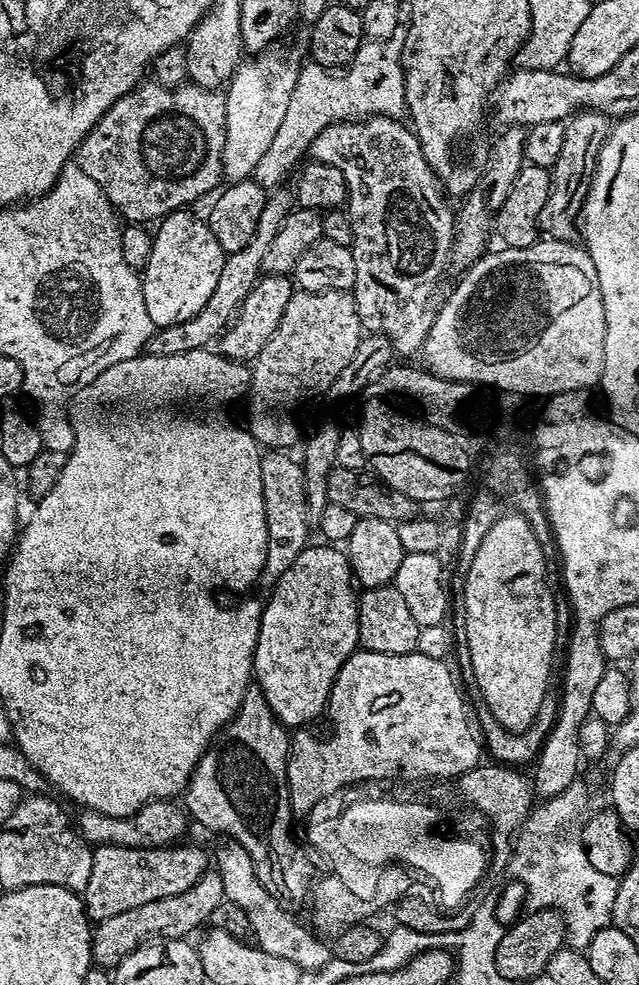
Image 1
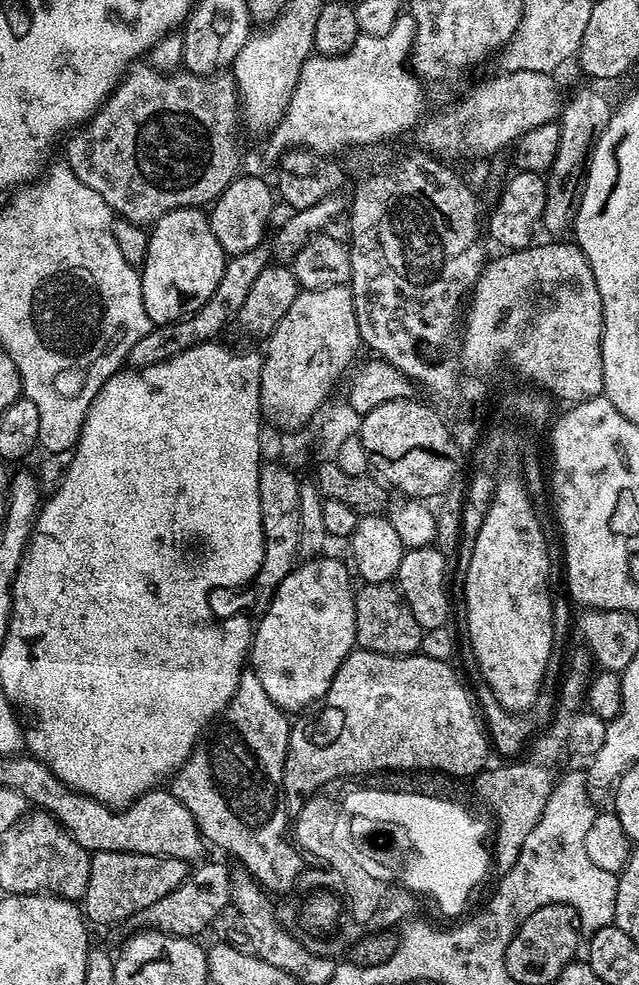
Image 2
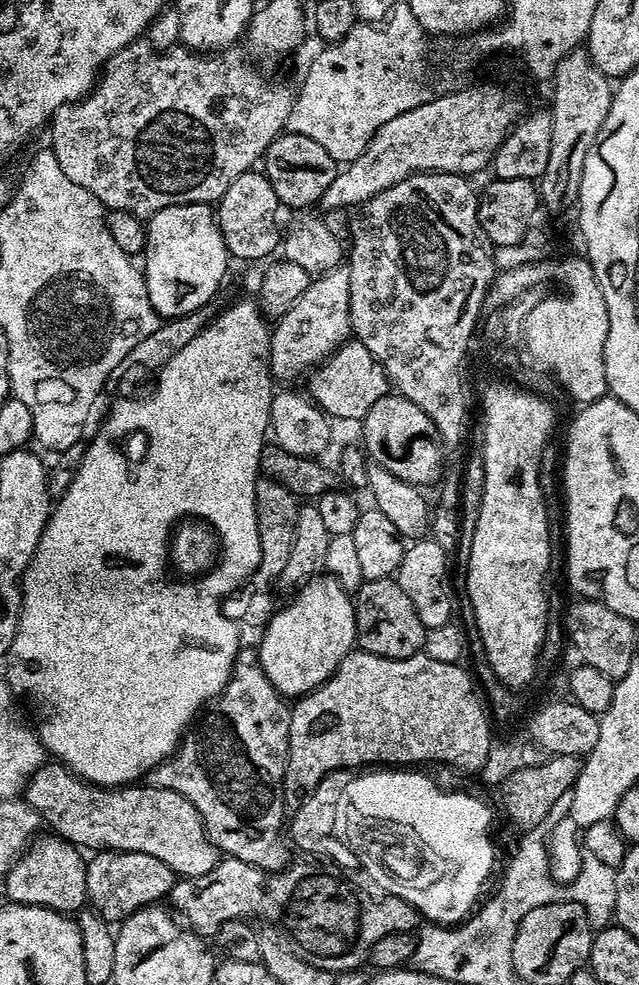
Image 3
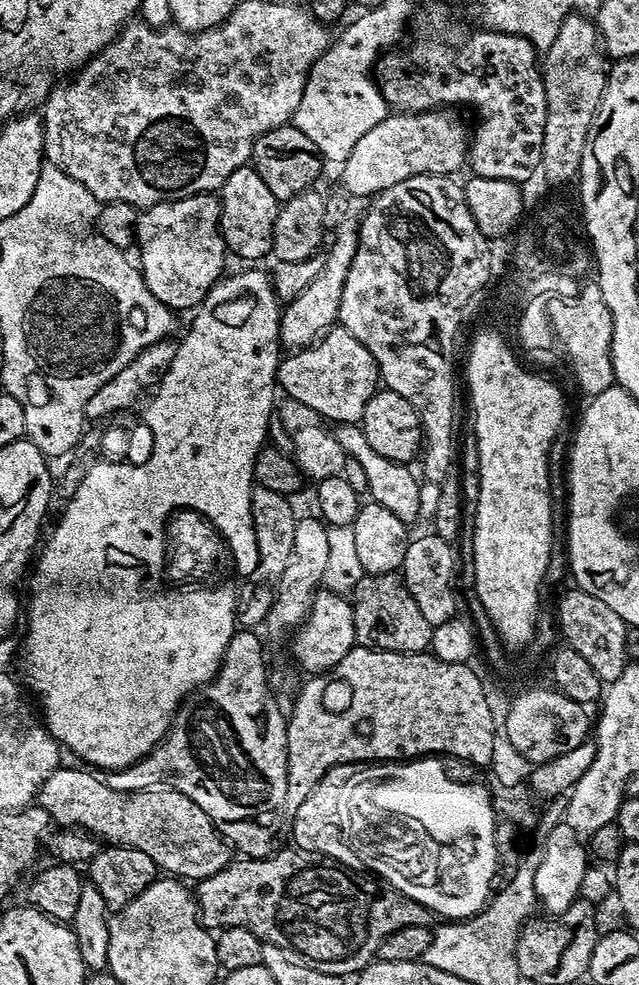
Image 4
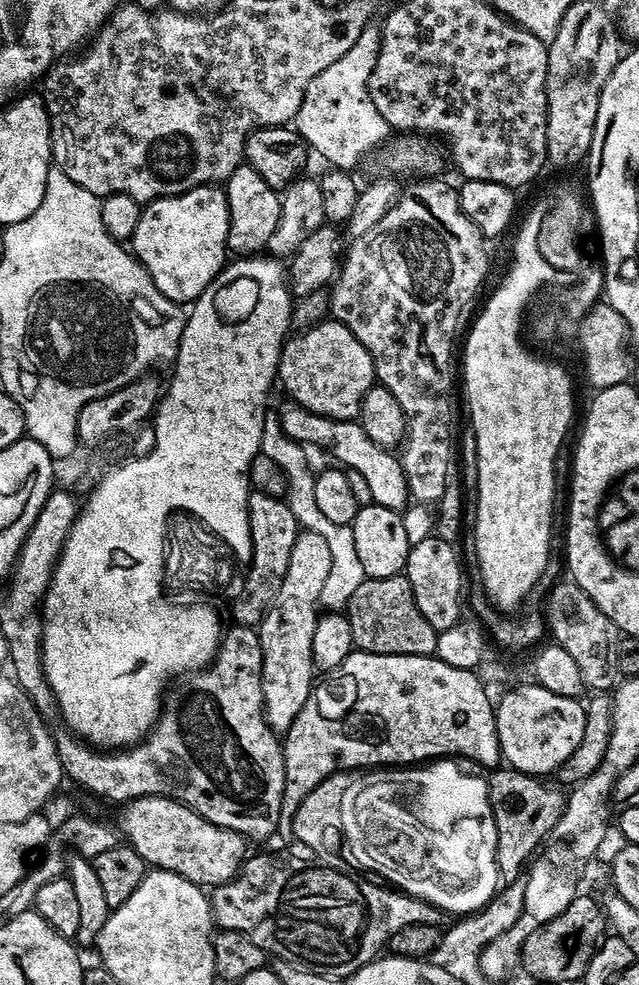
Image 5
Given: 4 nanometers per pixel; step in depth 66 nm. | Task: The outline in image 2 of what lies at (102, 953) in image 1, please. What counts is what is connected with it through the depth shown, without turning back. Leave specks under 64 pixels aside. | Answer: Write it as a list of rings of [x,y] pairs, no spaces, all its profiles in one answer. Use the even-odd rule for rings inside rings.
[[[204,864],[201,868],[193,867],[188,873],[182,884],[179,884],[174,890],[170,890],[170,894],[166,894],[166,898],[158,898],[158,902],[154,902],[154,906],[146,906],[146,910],[136,913],[135,923],[140,923],[139,927],[144,930],[155,930],[158,932],[169,932],[171,936],[187,936],[189,938],[199,937],[199,932],[204,932],[215,925],[218,914],[224,908],[229,907],[232,898],[232,877],[230,869],[224,864]]]

